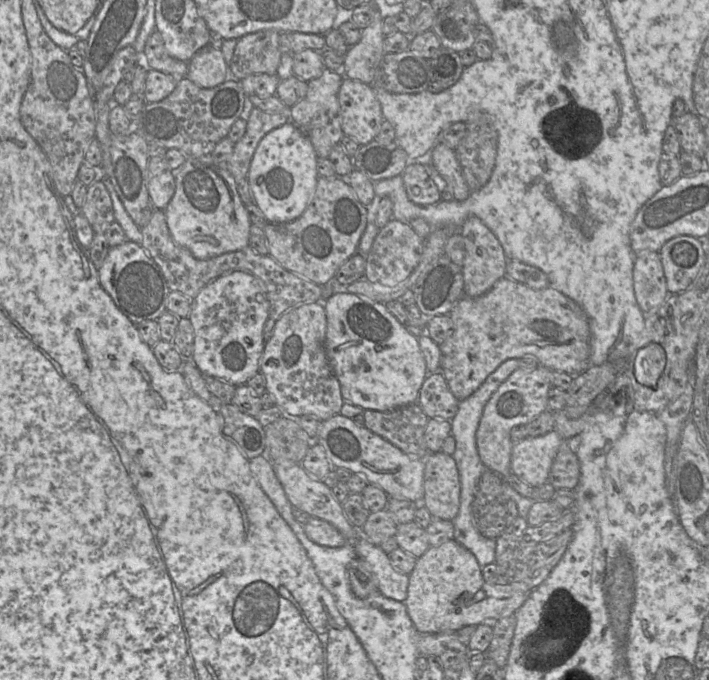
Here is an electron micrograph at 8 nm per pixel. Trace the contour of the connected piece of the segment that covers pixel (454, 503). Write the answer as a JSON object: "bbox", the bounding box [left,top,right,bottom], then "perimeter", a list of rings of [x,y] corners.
{"bbox":[422,451,461,520],"perimeter":[[[443,451],[429,453],[425,459],[422,504],[433,519],[451,520],[460,508],[461,482],[452,455]]]}

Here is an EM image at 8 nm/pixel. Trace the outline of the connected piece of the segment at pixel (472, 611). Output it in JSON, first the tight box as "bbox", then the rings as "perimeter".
{"bbox":[404,539,533,634],"perimeter":[[[455,539],[439,546],[431,546],[419,557],[414,570],[409,575],[408,596],[404,601],[416,630],[424,634],[457,632],[464,626],[478,626],[482,623],[490,623],[493,628],[497,620],[515,614],[533,591],[522,582],[490,584],[484,580],[481,568],[473,553]]]}

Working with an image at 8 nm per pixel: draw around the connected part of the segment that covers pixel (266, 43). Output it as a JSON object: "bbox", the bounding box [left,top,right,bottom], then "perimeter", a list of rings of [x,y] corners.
{"bbox":[229,29,282,81],"perimeter":[[[269,29],[238,39],[229,64],[230,77],[241,81],[255,74],[275,75],[282,56],[279,48],[280,34]]]}

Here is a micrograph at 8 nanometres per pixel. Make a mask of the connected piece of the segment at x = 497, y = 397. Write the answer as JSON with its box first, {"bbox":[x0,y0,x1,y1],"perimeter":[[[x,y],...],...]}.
{"bbox":[476,365,553,477],"perimeter":[[[539,365],[536,368],[517,368],[494,392],[484,407],[476,432],[476,444],[484,465],[507,477],[511,471],[511,453],[514,442],[510,431],[515,426],[526,425],[548,410],[548,392],[552,385],[553,370]]]}

